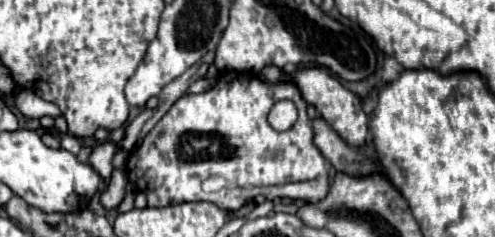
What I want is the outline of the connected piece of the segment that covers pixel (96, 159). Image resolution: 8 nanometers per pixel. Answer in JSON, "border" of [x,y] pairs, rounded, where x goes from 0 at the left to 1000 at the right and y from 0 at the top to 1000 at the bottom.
{"border":[[[214,595],[210,603],[202,603],[198,620],[190,620],[190,637],[186,637],[186,654],[182,654],[182,696],[206,738],[206,755],[210,755],[210,789],[218,789],[222,781],[222,747],[226,747],[226,654],[230,654],[230,637],[234,637],[240,608],[228,603],[226,595]]]}

